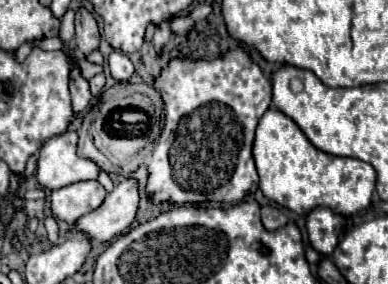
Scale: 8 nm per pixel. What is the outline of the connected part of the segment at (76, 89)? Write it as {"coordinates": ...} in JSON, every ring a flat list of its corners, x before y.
{"coordinates":[[71,63,71,107,73,107,73,117,77,117,79,113,85,111,85,107,91,101,91,93,89,93,89,83,81,77,81,71,77,65]]}

